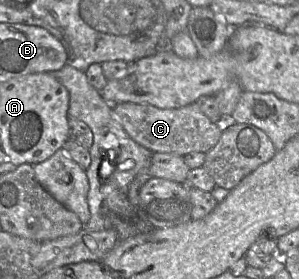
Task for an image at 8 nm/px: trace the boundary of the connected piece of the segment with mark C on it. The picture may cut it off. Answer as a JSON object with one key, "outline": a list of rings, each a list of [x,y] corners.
{"outline":[[[122,102],[111,104],[113,113],[121,123],[128,135],[141,146],[149,149],[153,153],[174,153],[184,156],[191,152],[206,153],[212,149],[219,141],[222,133],[223,123],[214,123],[205,116],[196,103],[181,108],[158,108],[144,103]]]}

